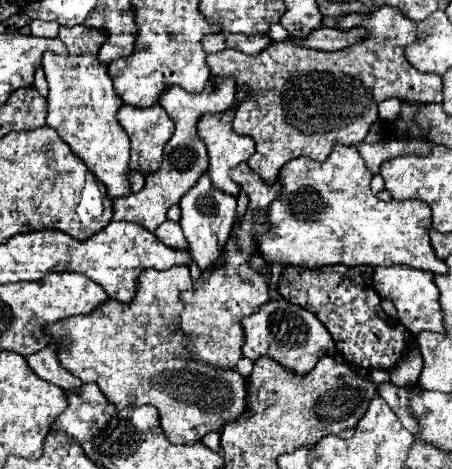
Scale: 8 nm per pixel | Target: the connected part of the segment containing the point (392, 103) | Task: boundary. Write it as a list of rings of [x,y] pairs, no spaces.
[[[388,98],[388,100],[378,104],[378,110],[380,110],[382,120],[396,120],[398,114],[400,114],[400,100]]]

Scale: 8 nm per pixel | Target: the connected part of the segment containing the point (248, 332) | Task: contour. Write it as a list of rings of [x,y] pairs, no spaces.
[[[284,298],[262,304],[258,312],[242,320],[242,328],[246,336],[242,352],[254,352],[252,358],[270,356],[272,360],[276,360],[286,370],[298,376],[304,376],[324,354],[336,354],[334,340],[326,332],[324,324],[320,324],[320,320],[306,308],[300,308]]]

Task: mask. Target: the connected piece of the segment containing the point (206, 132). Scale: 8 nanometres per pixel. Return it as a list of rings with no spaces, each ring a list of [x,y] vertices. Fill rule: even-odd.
[[[234,108],[224,112],[224,114],[216,114],[216,116],[202,116],[198,122],[198,136],[202,138],[202,142],[208,148],[208,156],[210,156],[210,168],[208,168],[208,176],[212,180],[212,186],[228,196],[238,196],[240,192],[240,184],[236,184],[230,178],[230,170],[236,168],[240,162],[246,162],[252,154],[254,154],[254,142],[248,136],[238,136],[232,130],[232,116],[234,116]]]

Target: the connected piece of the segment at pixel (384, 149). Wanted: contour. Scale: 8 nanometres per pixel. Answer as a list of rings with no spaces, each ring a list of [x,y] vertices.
[[[382,140],[382,142],[376,142],[376,144],[362,142],[358,146],[358,152],[364,158],[366,166],[374,174],[378,174],[378,168],[382,166],[384,160],[388,160],[388,156],[394,158],[394,156],[398,156],[402,152],[428,152],[430,146],[432,146],[430,142],[416,142],[416,140],[408,142],[408,144],[404,144],[400,140]]]

